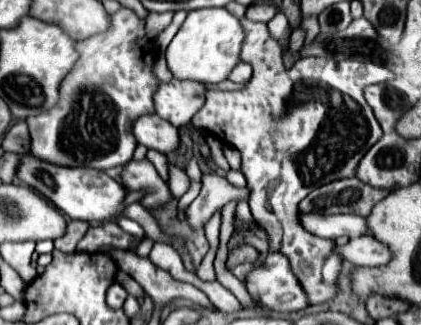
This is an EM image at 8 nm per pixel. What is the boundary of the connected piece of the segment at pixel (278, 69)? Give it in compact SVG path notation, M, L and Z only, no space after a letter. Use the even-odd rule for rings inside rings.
M242 17L240 23L242 23L244 33L246 33L244 43L242 43L242 53L240 53L240 55L242 55L242 61L246 61L246 63L252 65L254 75L252 75L252 79L246 83L246 87L242 87L242 89L238 89L238 91L214 91L214 89L208 89L208 91L206 91L206 105L192 117L192 123L194 123L194 127L202 127L202 129L206 129L208 133L218 135L224 143L234 145L234 147L242 153L242 173L246 175L246 179L248 179L248 189L252 191L248 203L250 203L250 209L252 209L252 215L254 215L256 223L258 223L258 225L266 231L266 235L268 235L270 253L282 253L284 257L288 257L290 267L292 267L292 273L298 277L298 283L302 285L302 289L304 289L304 293L306 293L308 305L318 305L318 303L324 303L324 301L332 299L332 297L338 293L336 279L338 279L338 273L340 273L340 257L338 257L336 251L334 251L334 241L316 237L316 235L306 233L306 231L302 229L302 225L300 225L300 221L298 221L298 203L300 203L312 189L320 187L320 185L326 185L326 183L336 181L336 179L342 179L342 177L354 177L354 165L358 165L358 161L366 155L366 149L370 149L370 147L384 135L384 133L382 133L382 127L378 125L378 121L376 121L376 117L374 117L374 113L372 113L372 109L370 109L370 105L366 105L362 91L364 91L366 85L382 83L382 81L394 79L394 73L392 73L388 67L384 67L384 65L374 65L374 63L370 63L370 61L354 61L354 59L334 61L334 59L328 59L328 57L302 57L300 61L294 63L292 69L284 69L284 65L282 65L282 49L280 49L280 45L276 45L276 39L270 37L266 23L254 23L254 21L246 19L246 17Z

